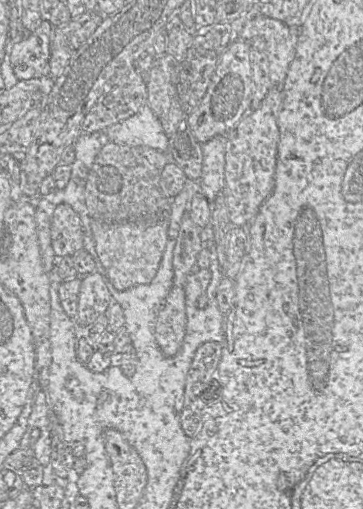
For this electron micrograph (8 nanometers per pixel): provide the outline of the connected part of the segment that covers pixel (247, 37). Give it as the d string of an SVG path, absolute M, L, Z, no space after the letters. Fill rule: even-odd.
M257 16L244 25L238 39L250 42L257 36L261 36L266 43L266 54L269 61L269 74L272 86L273 88L282 88L296 53L298 29L289 27L277 19Z

